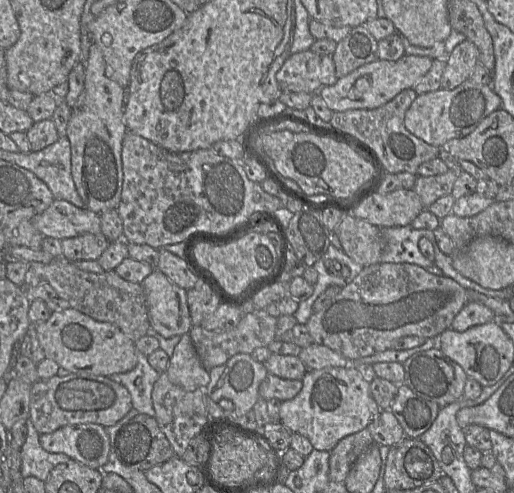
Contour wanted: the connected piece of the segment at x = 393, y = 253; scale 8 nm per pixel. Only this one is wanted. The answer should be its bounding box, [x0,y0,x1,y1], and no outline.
[380,225,438,269]

